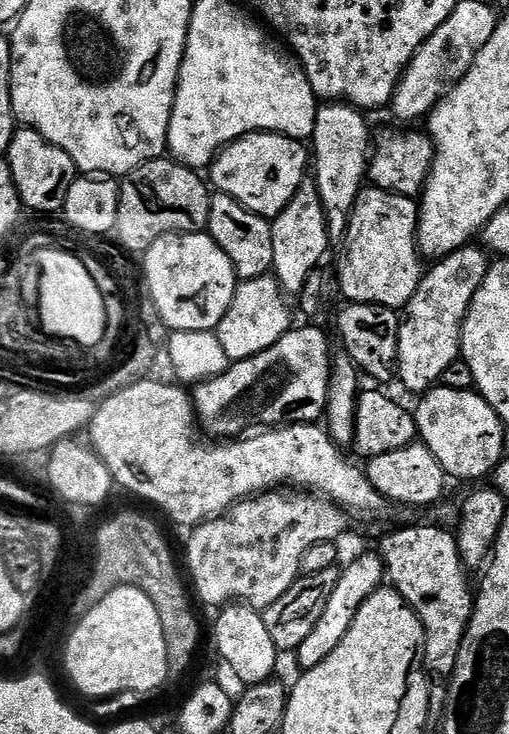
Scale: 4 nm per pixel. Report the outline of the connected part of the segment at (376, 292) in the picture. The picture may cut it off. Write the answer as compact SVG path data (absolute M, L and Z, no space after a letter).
M380 186L363 189L350 214L353 248L348 252L348 265L340 272L341 282L352 287L351 303L370 304L384 310L404 310L412 303L413 296L422 287L422 256L417 249L417 219L418 204L413 197L402 196L399 192L385 190Z

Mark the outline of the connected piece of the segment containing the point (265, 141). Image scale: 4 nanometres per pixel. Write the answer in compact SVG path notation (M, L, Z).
M254 132L251 136L244 136L229 144L212 161L211 187L217 193L233 196L243 208L248 208L258 216L275 218L301 187L304 147L301 141L291 140L289 136L282 136L278 132Z

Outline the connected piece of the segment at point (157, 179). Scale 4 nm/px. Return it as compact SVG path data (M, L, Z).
M167 158L168 160L152 160L141 163L135 172L131 173L128 179L121 183L121 191L123 193L130 192L137 196L144 196L144 202L150 202L150 215L160 216L160 220L172 220L172 224L168 224L168 228L160 228L158 231L164 235L173 236L187 234L192 231L203 231L208 224L211 213L211 191L207 181L199 177L201 176L195 169L188 167L179 161Z

